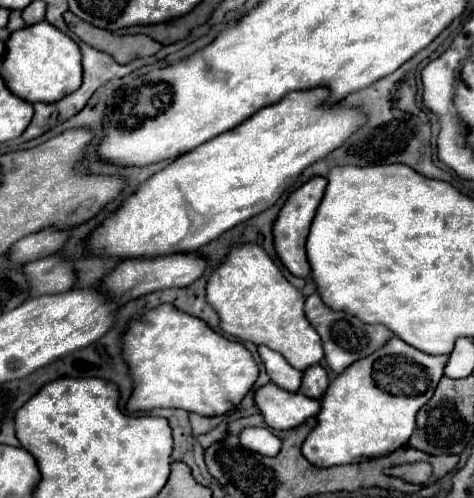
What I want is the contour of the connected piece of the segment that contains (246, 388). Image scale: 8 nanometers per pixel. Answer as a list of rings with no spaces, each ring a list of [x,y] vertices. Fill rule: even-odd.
[[[161,305],[137,317],[123,337],[123,355],[133,377],[133,395],[127,401],[129,411],[151,411],[159,407],[185,409],[205,417],[225,415],[235,409],[243,397],[251,391],[259,377],[259,367],[253,355],[237,341],[229,341],[215,333],[199,317],[177,311],[173,305]]]

